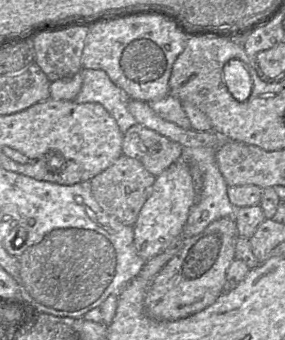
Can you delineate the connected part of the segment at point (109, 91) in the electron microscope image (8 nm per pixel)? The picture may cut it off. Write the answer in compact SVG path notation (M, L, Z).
M81 69L82 87L73 100L75 103L98 103L114 118L119 130L124 134L137 124L128 110L129 96L116 86L108 75L99 69Z

